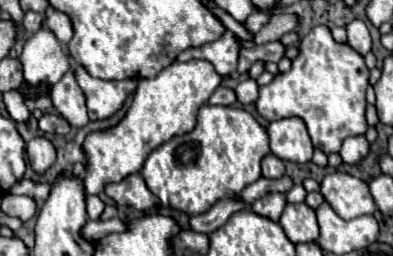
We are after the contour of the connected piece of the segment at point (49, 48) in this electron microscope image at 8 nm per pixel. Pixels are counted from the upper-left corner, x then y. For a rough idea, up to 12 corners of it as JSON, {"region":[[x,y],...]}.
{"region":[[45,25],[19,61],[29,85],[53,85],[71,69],[67,49]]}

